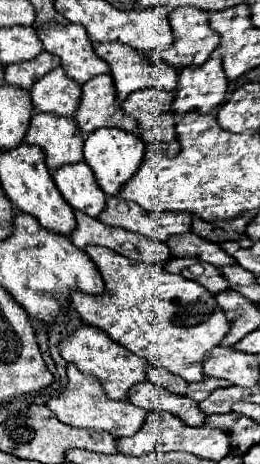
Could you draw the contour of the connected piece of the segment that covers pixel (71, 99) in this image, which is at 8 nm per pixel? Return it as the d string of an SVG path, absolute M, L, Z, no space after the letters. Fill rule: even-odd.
M57 66L47 76L37 80L31 88L31 100L35 112L49 112L71 118L77 110L79 98L81 98L81 86L75 80L71 82L61 66Z

